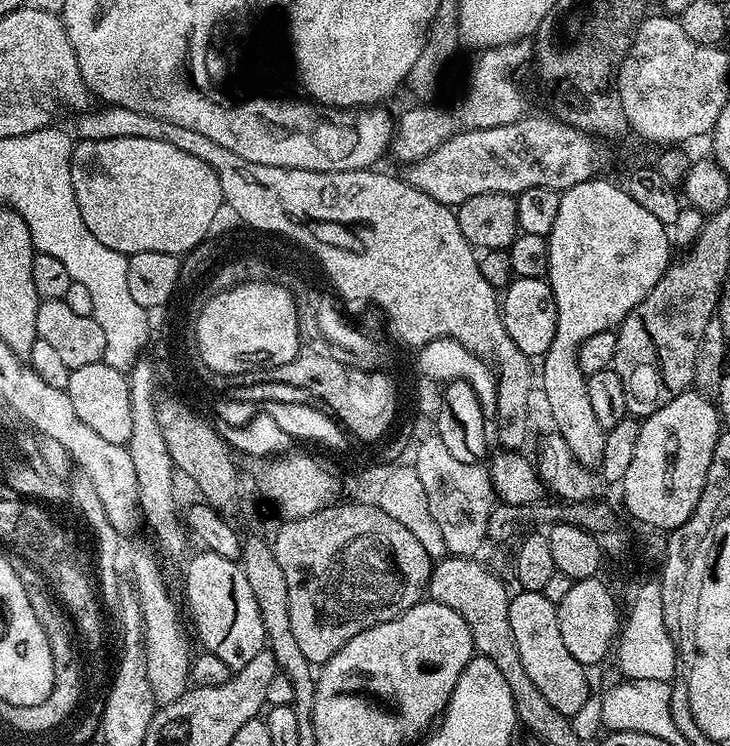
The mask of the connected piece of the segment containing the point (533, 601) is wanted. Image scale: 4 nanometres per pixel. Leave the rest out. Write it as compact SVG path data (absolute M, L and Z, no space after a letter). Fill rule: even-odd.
M517 591L510 602L510 630L514 630L514 642L518 645L518 655L522 657L530 682L538 686L542 698L554 706L562 715L576 718L588 704L588 676L585 665L578 662L566 650L562 633L558 631L556 605L543 592ZM518 593L518 594L517 594Z

